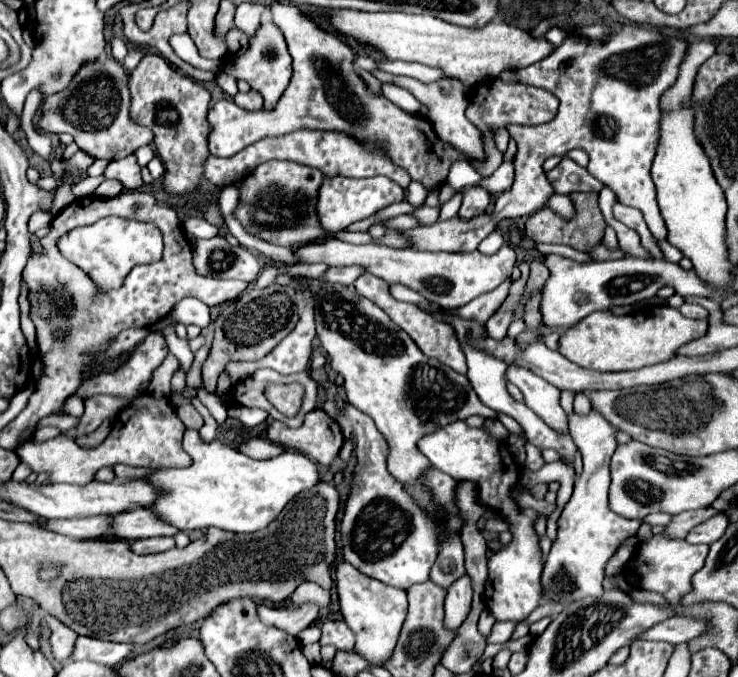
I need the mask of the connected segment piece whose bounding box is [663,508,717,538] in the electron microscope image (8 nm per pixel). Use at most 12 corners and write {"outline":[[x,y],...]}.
{"outline":[[713,508],[681,512],[663,536],[685,538],[693,526],[715,516]]}

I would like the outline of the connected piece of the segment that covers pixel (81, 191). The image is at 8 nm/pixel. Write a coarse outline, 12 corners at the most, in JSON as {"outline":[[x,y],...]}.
{"outline":[[83,176],[73,184],[77,198],[91,196],[95,188],[105,180],[105,176]]}

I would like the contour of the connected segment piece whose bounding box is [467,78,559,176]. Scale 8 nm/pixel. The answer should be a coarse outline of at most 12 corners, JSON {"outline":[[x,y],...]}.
{"outline":[[499,78],[473,90],[467,118],[485,134],[491,176],[503,162],[489,134],[511,122],[545,124],[559,100]]}

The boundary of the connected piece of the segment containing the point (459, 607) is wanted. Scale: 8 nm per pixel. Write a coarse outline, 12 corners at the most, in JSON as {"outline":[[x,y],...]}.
{"outline":[[471,578],[449,586],[445,624],[459,628],[471,608]]}

